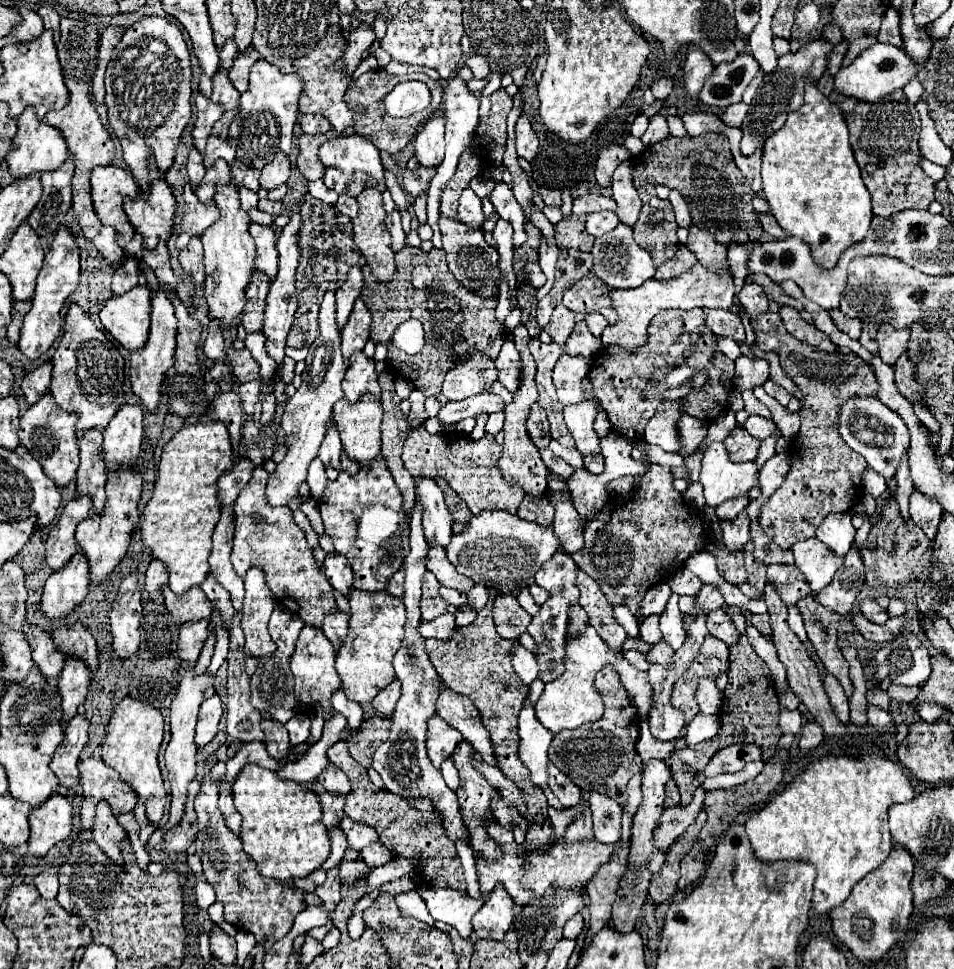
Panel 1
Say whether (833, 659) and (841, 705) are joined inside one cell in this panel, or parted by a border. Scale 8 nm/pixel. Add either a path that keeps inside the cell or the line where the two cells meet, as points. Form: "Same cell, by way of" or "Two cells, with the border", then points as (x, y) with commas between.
Two cells, with the border (828, 673), (833, 674), (833, 676), (837, 678), (837, 680), (841, 683), (843, 690), (845, 690), (845, 694), (848, 697)

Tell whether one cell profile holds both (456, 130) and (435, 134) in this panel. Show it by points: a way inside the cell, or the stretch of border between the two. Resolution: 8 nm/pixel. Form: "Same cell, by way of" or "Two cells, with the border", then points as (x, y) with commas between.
Two cells, with the border (436, 169), (438, 168), (438, 165), (442, 164), (446, 152), (446, 116), (444, 115), (444, 113), (440, 111)

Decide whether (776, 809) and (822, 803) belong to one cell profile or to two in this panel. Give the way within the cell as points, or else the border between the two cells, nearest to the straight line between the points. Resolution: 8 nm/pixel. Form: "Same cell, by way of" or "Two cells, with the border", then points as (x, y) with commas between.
Same cell, by way of (800, 814)

